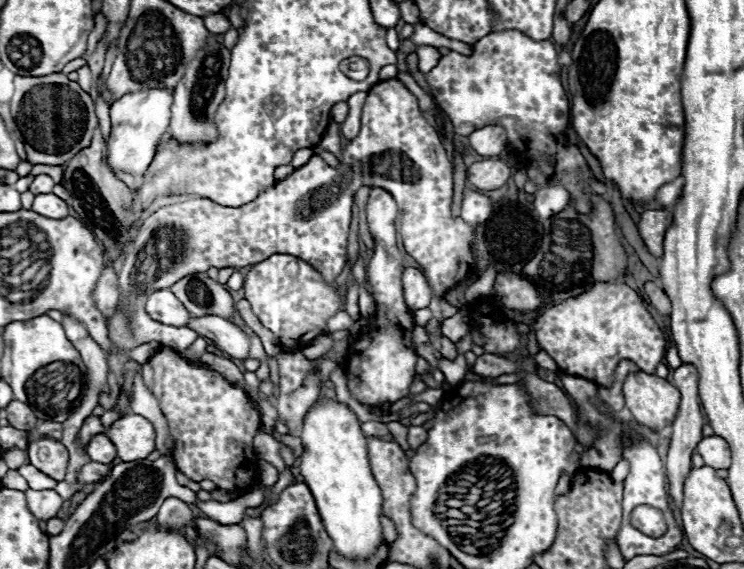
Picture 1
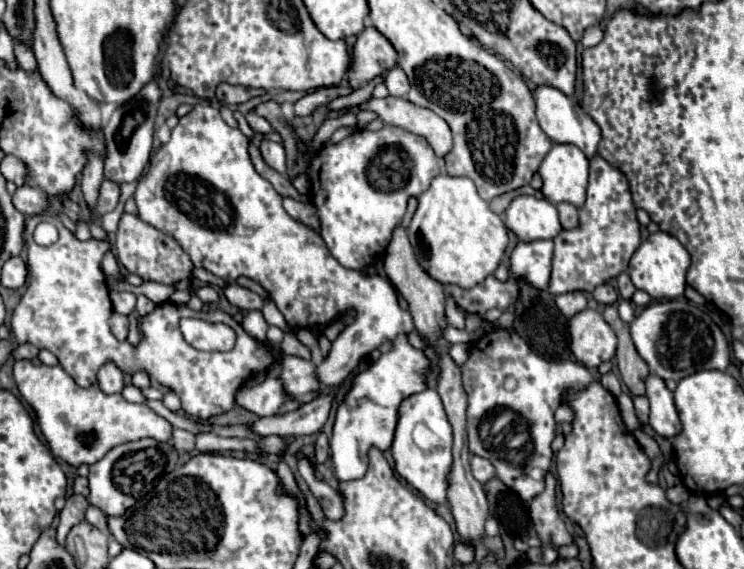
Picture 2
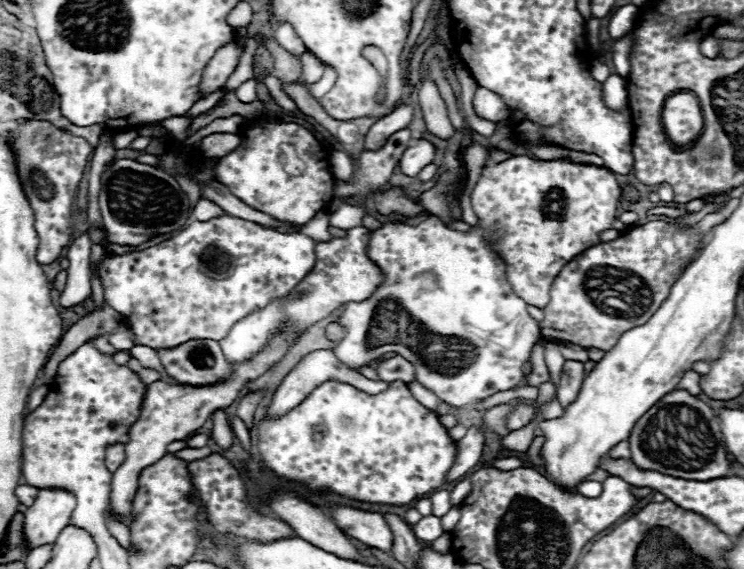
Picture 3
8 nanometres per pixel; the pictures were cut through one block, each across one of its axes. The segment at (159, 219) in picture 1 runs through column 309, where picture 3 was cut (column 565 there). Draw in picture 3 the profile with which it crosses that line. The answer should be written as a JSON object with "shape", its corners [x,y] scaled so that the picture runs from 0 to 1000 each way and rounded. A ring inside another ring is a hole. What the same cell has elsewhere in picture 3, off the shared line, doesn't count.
{"shape":[[[691,274],[667,292],[651,292],[645,320],[637,327],[632,348],[634,366],[645,380],[651,397],[667,397],[669,443],[680,460],[680,489],[688,510],[707,527],[707,534],[731,541],[739,527],[737,513],[742,492],[750,485],[753,471],[772,450],[782,446],[788,436],[806,425],[806,411],[823,401],[831,351],[836,348],[836,330],[828,309],[804,292],[772,288],[758,281],[712,281],[710,274]]]}

